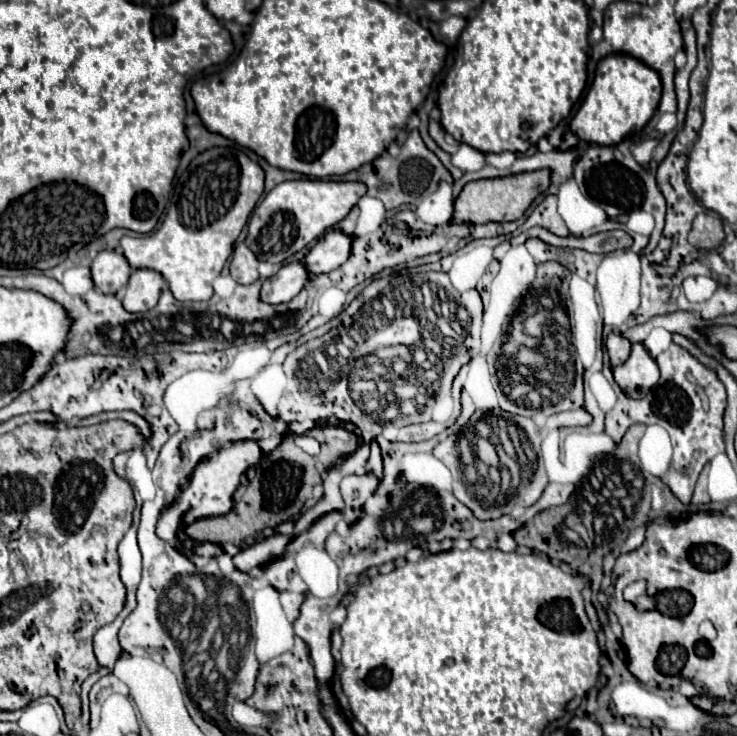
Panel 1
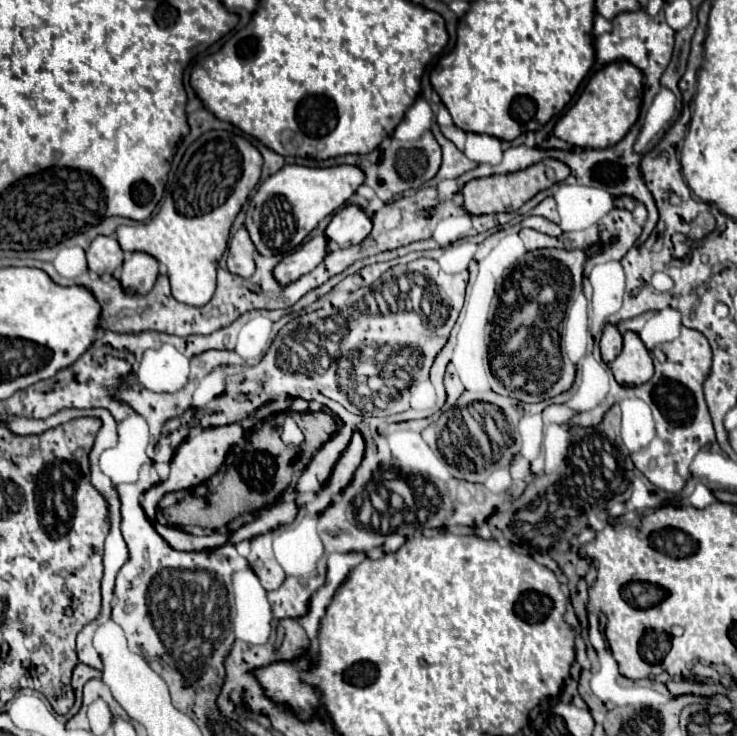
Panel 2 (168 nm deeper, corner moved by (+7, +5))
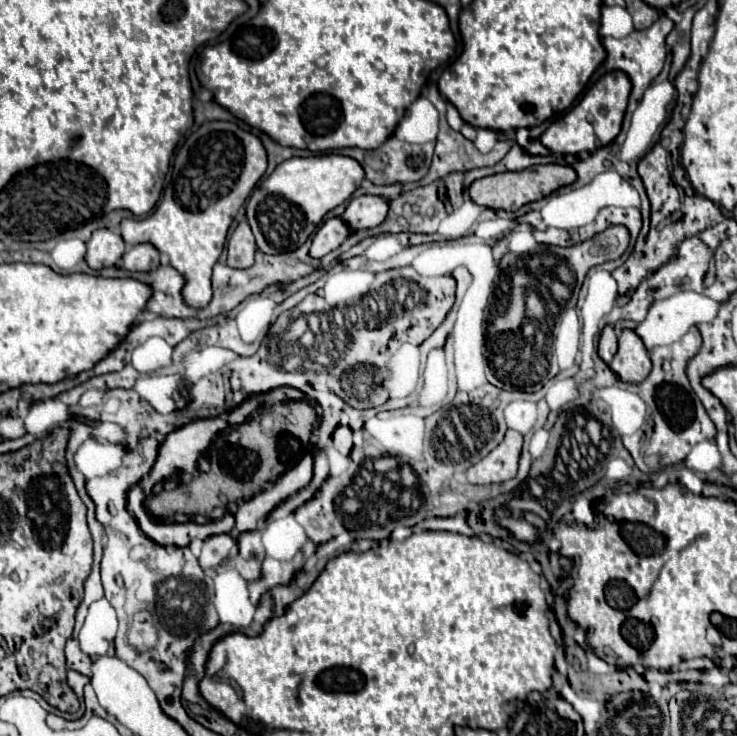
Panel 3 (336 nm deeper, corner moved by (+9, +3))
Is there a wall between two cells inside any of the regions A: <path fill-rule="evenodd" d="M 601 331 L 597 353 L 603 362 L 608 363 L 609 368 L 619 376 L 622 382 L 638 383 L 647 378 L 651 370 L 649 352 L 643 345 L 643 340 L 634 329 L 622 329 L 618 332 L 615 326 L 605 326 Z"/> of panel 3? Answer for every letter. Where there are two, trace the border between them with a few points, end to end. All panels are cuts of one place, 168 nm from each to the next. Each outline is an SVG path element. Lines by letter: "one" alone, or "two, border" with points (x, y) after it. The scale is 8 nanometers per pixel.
A: two, border (619, 332), (617, 335), (617, 349), (608, 363)

